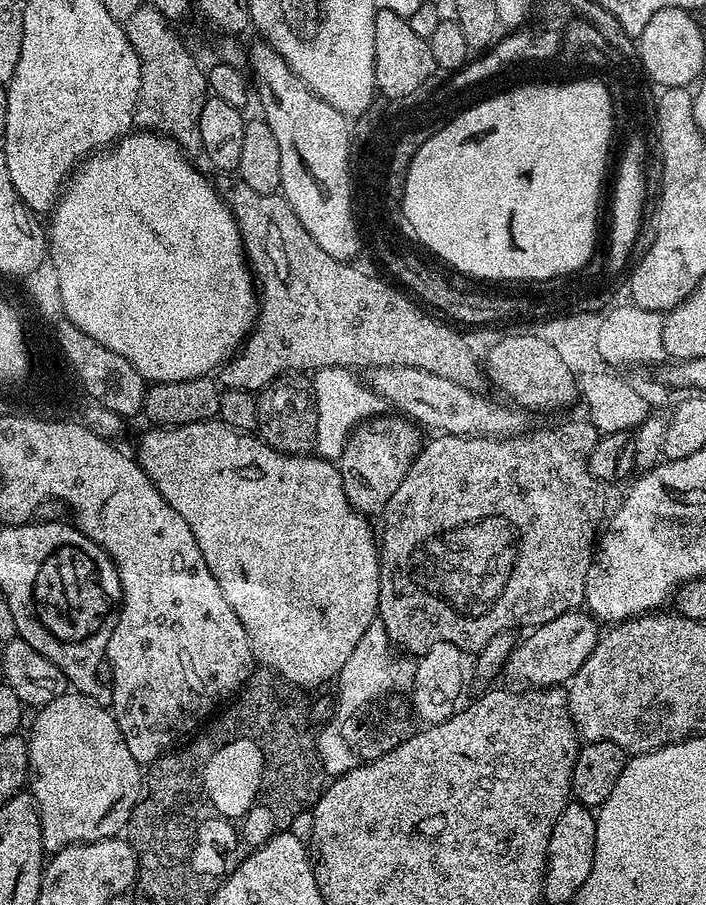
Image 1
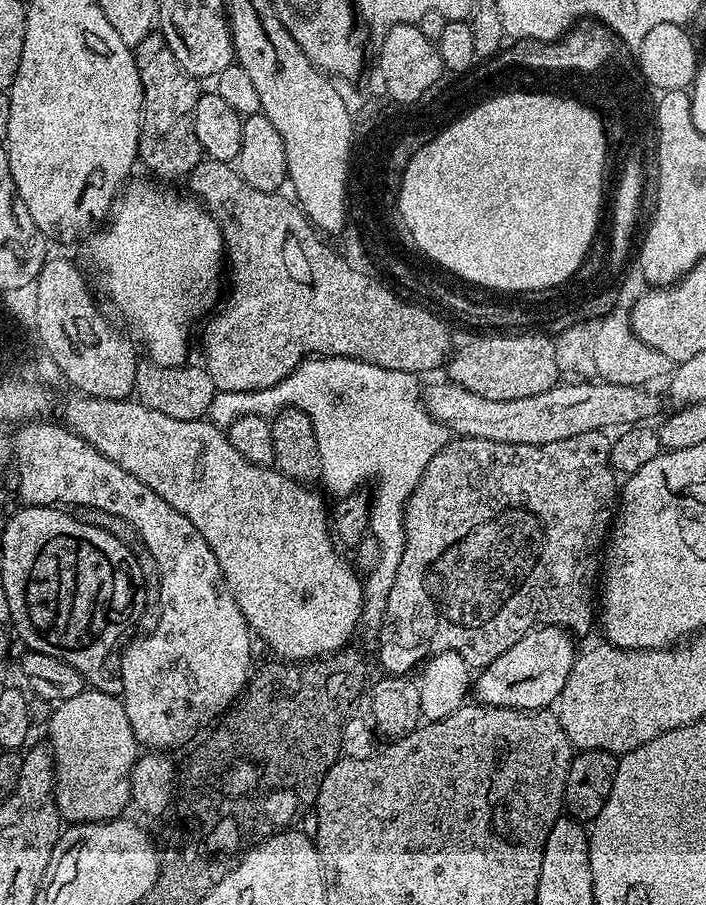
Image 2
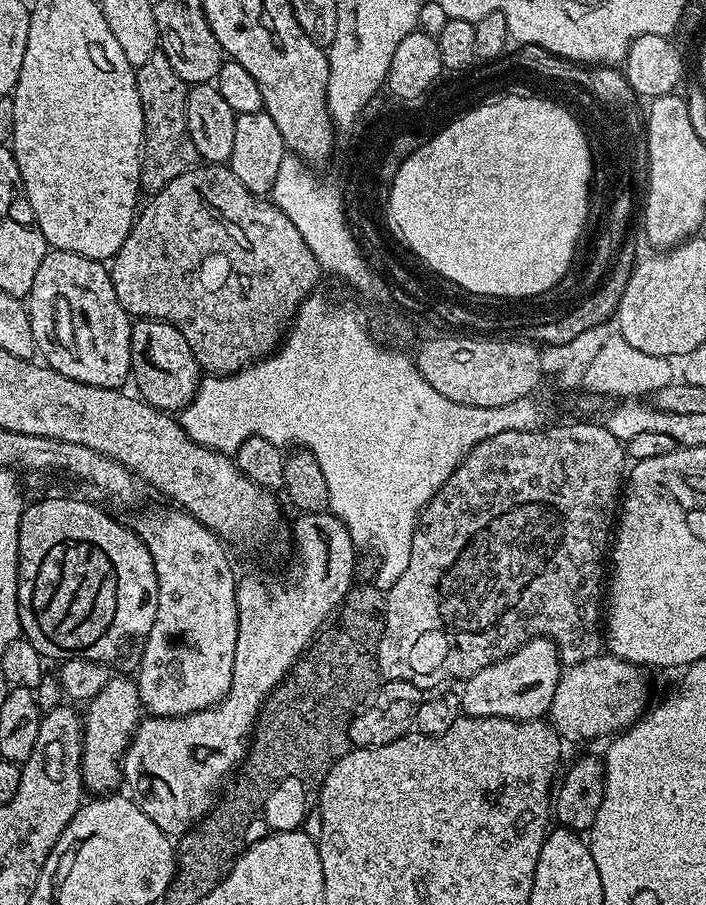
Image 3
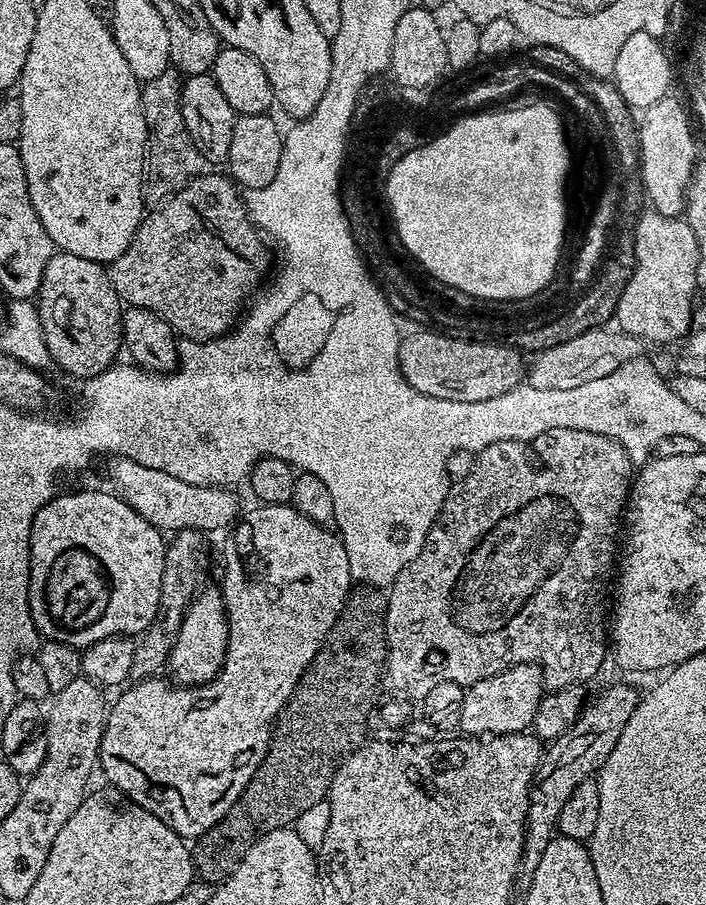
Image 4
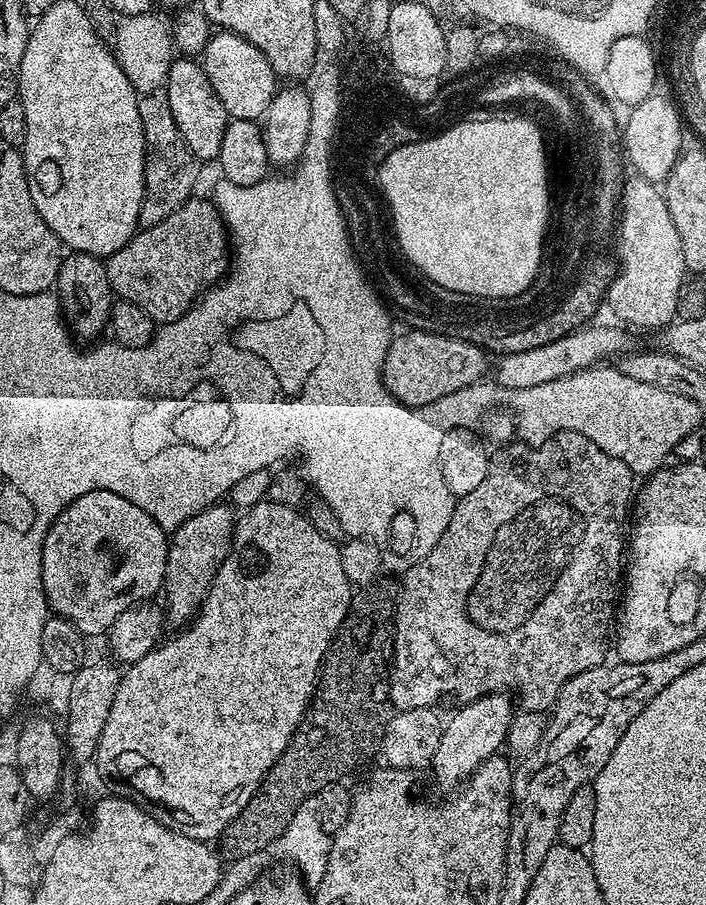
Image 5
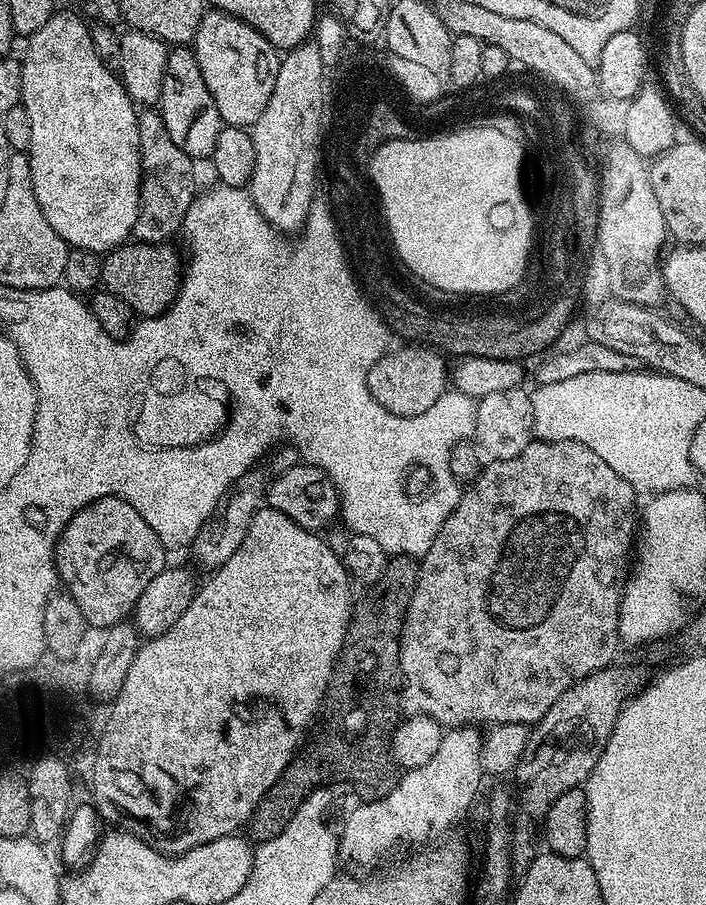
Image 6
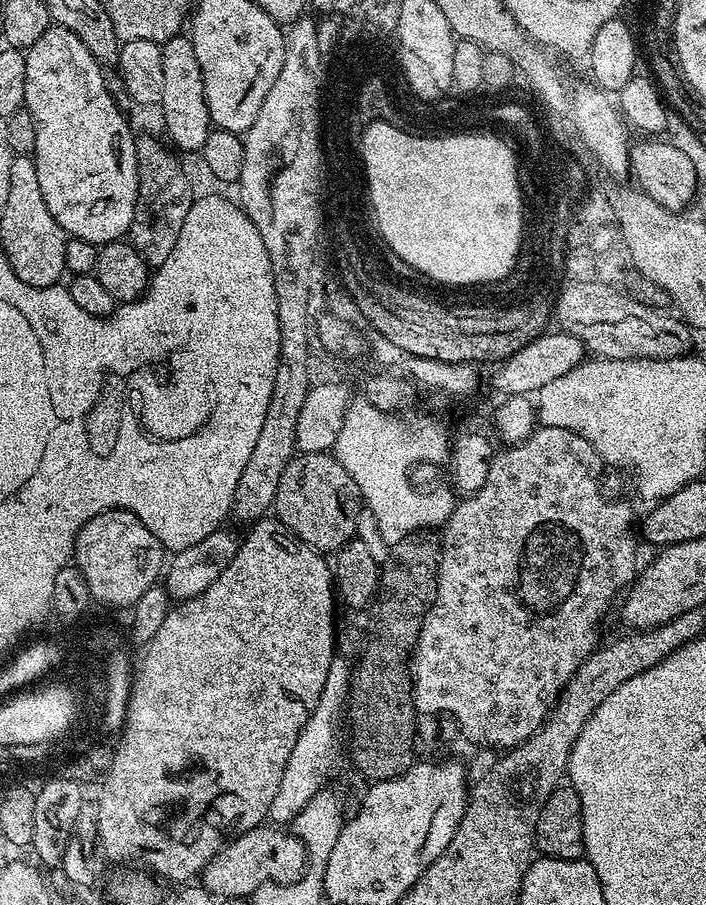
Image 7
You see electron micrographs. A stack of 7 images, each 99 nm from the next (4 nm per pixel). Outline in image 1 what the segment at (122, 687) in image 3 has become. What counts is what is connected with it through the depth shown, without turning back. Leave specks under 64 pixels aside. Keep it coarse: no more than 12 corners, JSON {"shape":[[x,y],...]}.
{"shape":[[39,709],[28,790],[45,853],[113,839],[142,794],[116,717]]}

